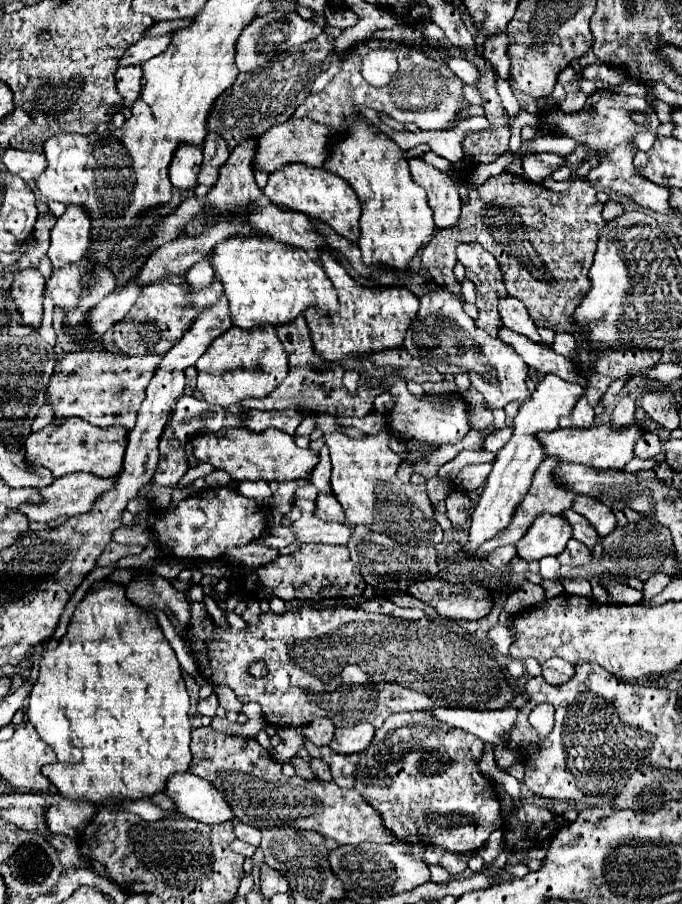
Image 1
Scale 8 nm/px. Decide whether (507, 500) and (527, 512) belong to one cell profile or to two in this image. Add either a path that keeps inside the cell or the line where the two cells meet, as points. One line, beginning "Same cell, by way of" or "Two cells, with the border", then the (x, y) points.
Two cells, with the border (492, 537), (495, 537), (510, 524), (514, 509), (519, 507), (520, 501), (523, 499), (524, 493), (527, 493), (528, 485), (531, 485), (536, 471)

